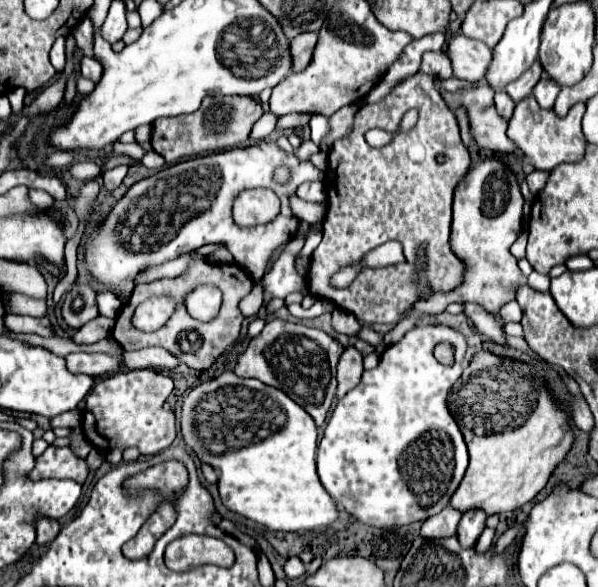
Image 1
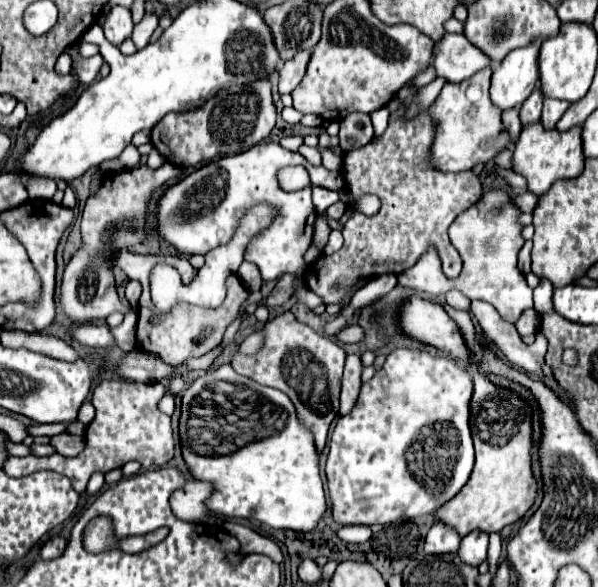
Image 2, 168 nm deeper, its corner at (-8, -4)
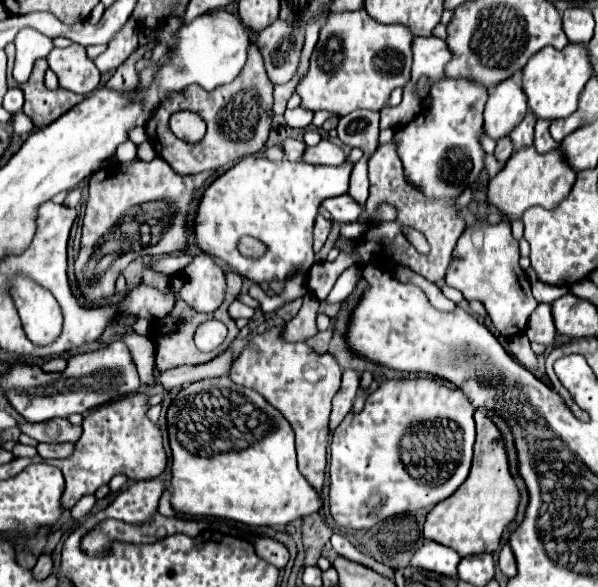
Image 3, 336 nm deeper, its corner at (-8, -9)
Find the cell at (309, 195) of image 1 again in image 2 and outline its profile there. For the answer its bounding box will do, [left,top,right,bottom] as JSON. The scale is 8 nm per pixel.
[312,187,338,211]

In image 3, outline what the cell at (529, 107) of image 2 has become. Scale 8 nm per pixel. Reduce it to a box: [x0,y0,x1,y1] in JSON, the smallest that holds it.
[510,112,536,152]

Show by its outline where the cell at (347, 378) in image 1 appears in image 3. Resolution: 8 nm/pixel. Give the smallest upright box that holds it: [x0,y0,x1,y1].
[330,370,360,430]

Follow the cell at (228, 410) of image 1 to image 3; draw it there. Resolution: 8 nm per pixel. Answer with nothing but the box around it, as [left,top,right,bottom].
[168,376,322,526]

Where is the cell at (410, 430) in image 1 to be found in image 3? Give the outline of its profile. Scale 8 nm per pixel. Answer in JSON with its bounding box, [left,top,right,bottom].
[330,376,474,530]

